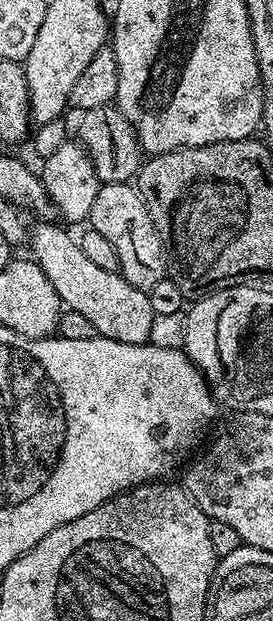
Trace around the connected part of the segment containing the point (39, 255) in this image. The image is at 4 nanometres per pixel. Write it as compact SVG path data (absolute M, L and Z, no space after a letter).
M38 220L29 227L28 247L33 261L48 276L52 288L56 288L56 296L60 296L63 307L80 312L103 338L111 338L124 344L147 345L152 332L152 320L155 312L150 303L150 295L140 288L132 288L121 273L105 270L88 256L84 256L81 241L65 230L67 227L53 226L50 220Z

